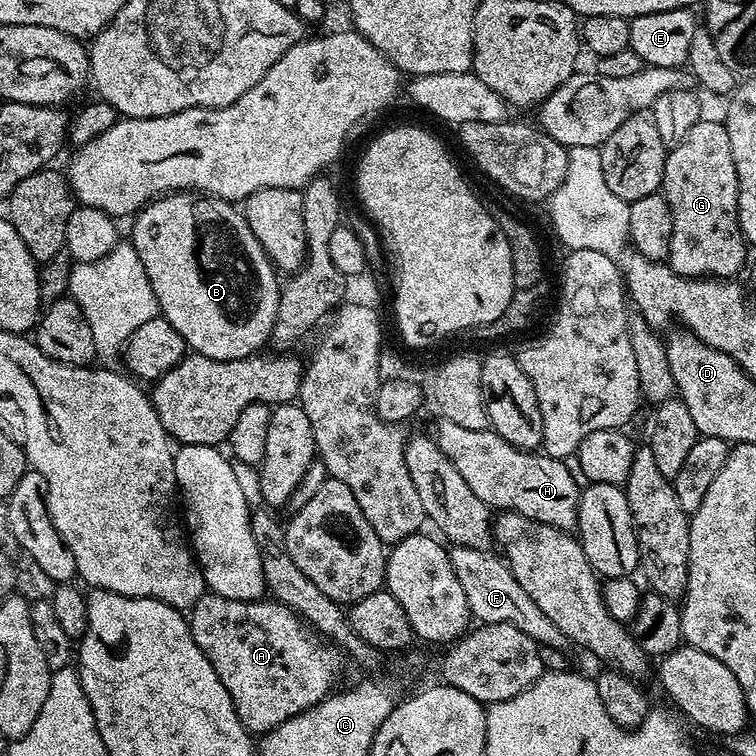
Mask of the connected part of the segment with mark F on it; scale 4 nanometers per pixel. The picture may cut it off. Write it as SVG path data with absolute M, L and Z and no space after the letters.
M453 547L450 555L454 574L458 574L458 582L462 582L462 591L466 594L466 602L470 606L473 617L480 624L509 624L518 626L522 634L530 634L534 642L544 648L567 649L570 641L564 637L562 630L538 610L534 598L518 586L514 574L509 570L507 563L499 555L491 556L493 553L479 548Z

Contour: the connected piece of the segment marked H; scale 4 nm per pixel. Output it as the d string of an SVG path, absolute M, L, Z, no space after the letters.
M443 418L437 421L436 445L454 462L454 470L462 474L466 486L470 486L489 509L517 512L534 522L559 528L561 532L571 533L575 529L582 488L576 485L577 473L573 469L572 473L565 461L546 456L540 450L516 448L488 428L466 430L466 426L458 426L458 422Z

